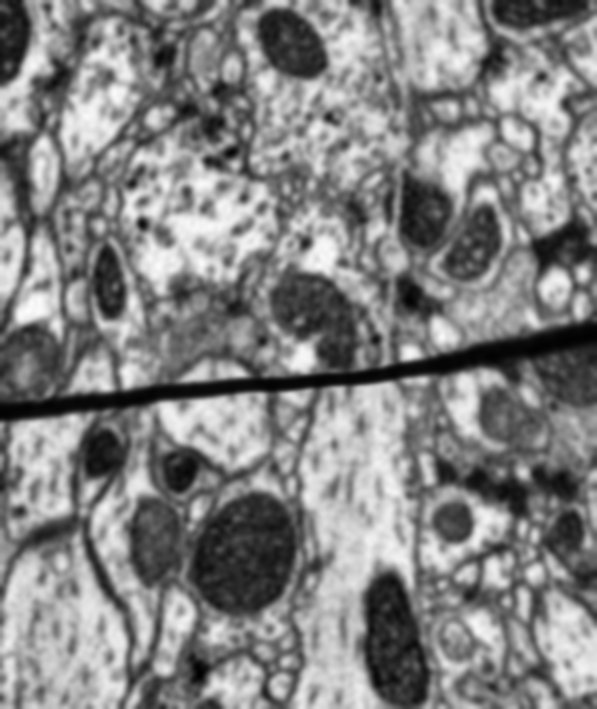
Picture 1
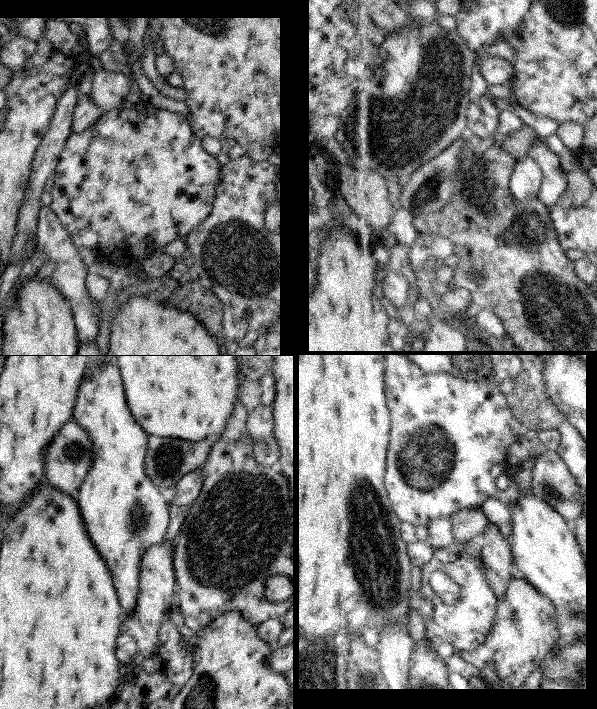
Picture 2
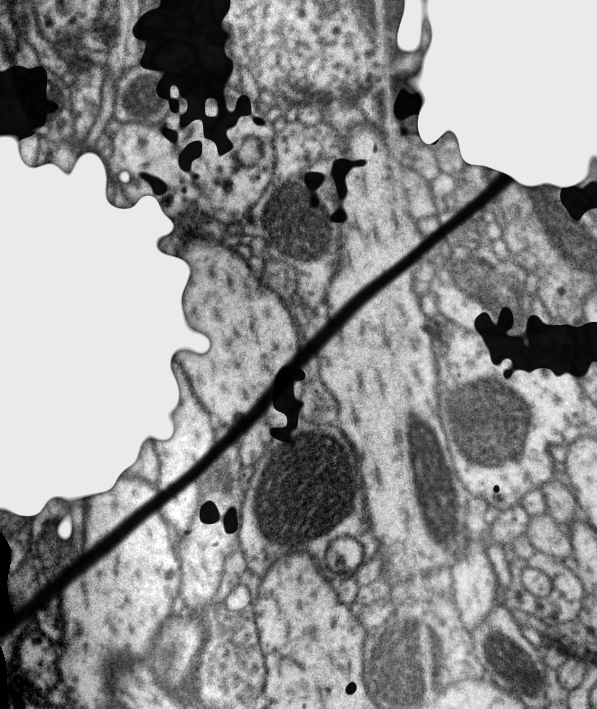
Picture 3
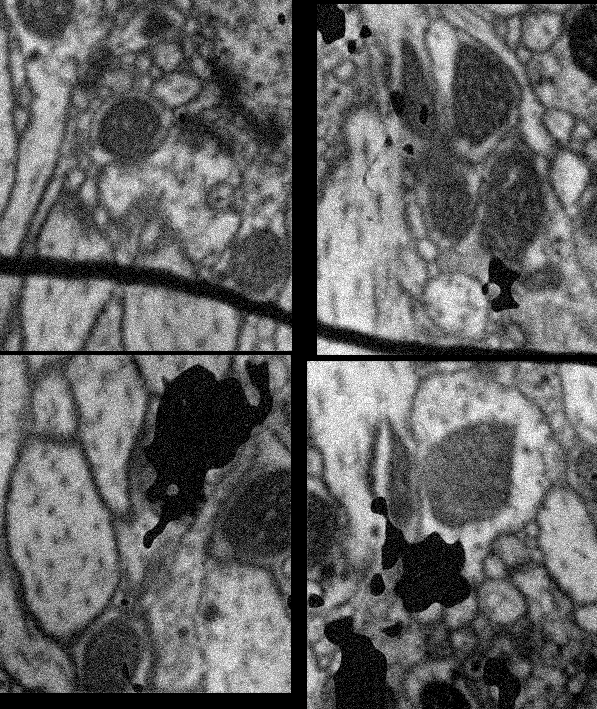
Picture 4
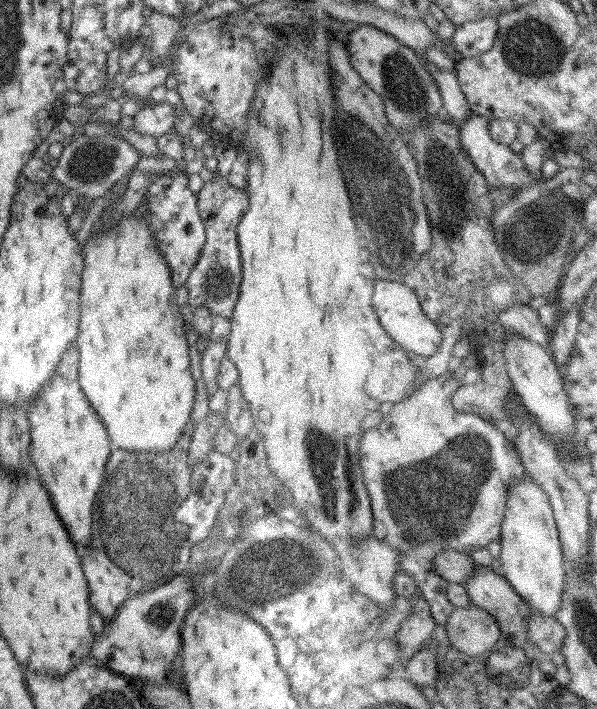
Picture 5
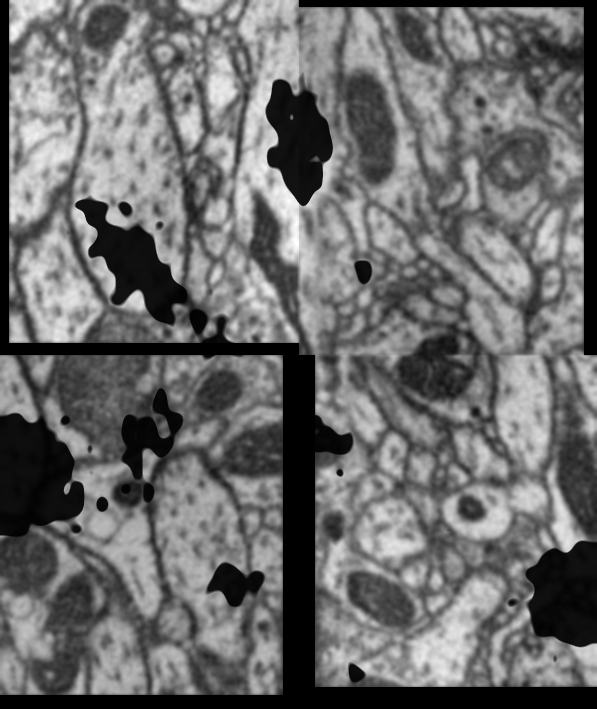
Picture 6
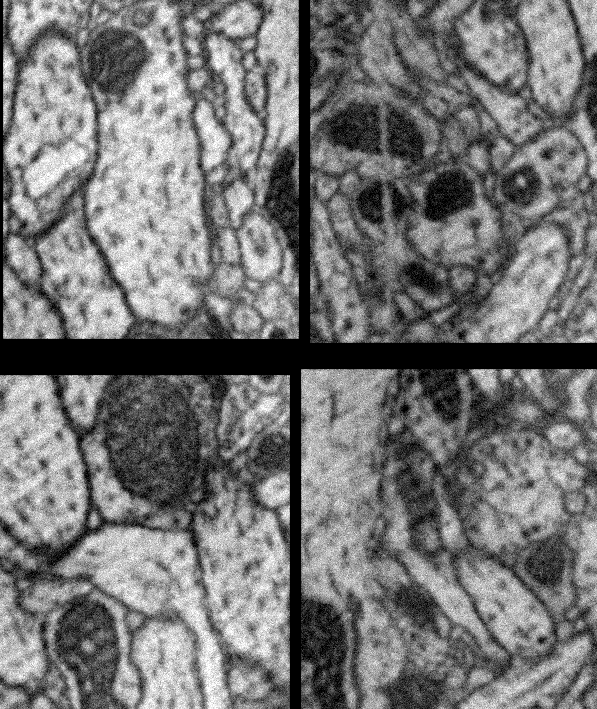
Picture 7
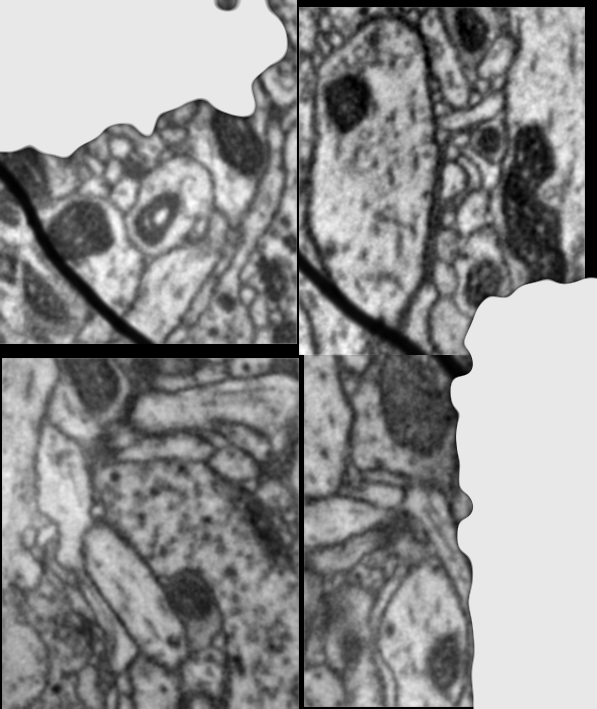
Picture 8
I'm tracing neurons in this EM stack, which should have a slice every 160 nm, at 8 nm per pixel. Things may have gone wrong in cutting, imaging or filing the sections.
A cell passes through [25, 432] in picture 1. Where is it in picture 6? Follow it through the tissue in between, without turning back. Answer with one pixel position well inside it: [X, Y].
[40, 81]

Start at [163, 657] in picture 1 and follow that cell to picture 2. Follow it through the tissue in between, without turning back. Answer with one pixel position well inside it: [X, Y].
[156, 595]

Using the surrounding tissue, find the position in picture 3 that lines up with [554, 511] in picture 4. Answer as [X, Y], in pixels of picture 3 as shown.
[583, 443]

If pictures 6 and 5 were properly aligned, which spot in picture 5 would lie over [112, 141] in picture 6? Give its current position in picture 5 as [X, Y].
[105, 262]

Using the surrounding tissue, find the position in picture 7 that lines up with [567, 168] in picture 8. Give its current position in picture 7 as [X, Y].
[336, 502]

